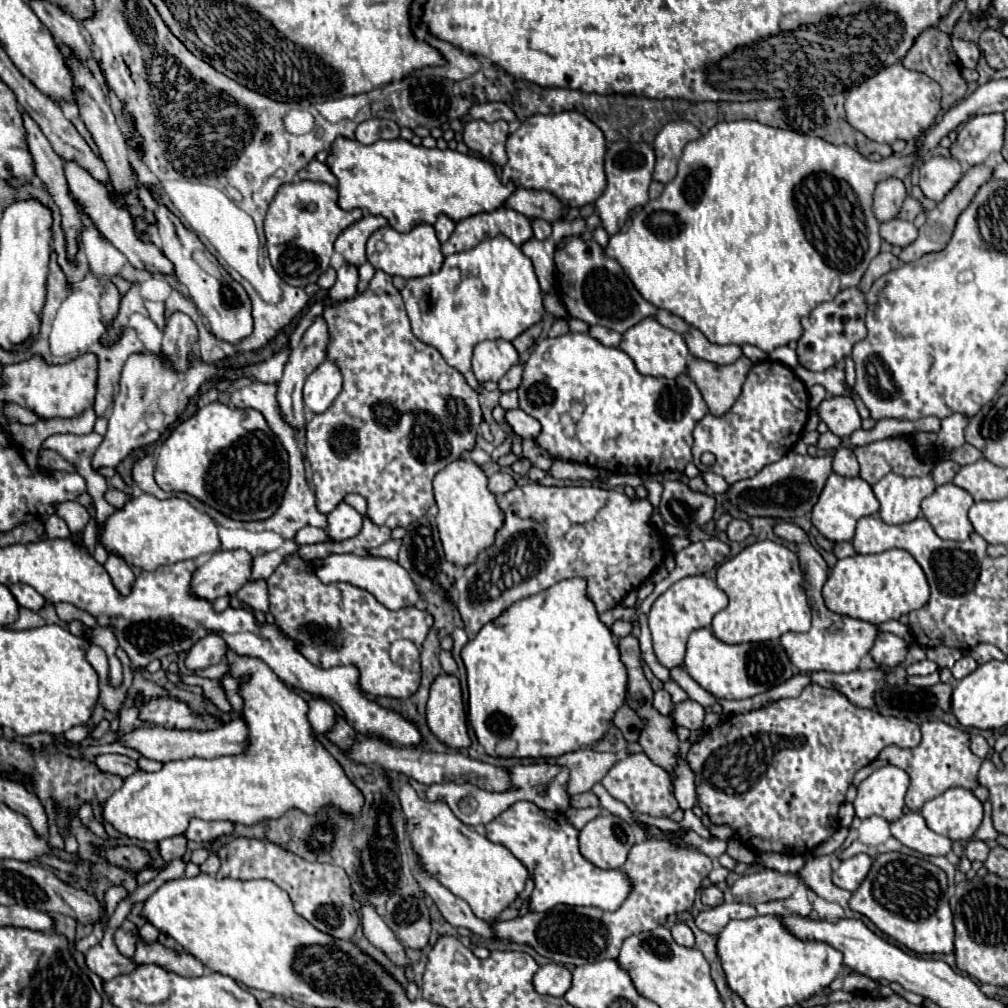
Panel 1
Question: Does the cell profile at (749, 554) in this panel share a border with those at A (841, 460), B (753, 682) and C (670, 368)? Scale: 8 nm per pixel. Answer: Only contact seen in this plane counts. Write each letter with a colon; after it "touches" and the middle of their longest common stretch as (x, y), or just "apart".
A: apart
B: touches (740, 643)
C: apart

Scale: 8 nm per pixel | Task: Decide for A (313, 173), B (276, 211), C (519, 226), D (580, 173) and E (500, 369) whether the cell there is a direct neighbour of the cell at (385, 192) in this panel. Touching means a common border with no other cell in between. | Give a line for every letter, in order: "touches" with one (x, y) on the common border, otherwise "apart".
A: touches (333, 173)
B: touches (347, 209)
C: touches (480, 213)
D: touches (509, 179)
E: apart

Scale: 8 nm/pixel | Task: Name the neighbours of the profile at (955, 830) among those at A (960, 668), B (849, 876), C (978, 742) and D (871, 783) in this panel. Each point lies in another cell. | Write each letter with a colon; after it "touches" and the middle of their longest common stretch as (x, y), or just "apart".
A: apart
B: apart
C: apart
D: apart

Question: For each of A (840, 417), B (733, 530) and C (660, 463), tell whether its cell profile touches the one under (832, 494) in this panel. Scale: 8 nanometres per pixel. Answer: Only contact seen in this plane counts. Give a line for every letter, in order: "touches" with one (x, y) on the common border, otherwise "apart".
A: apart
B: apart
C: apart

